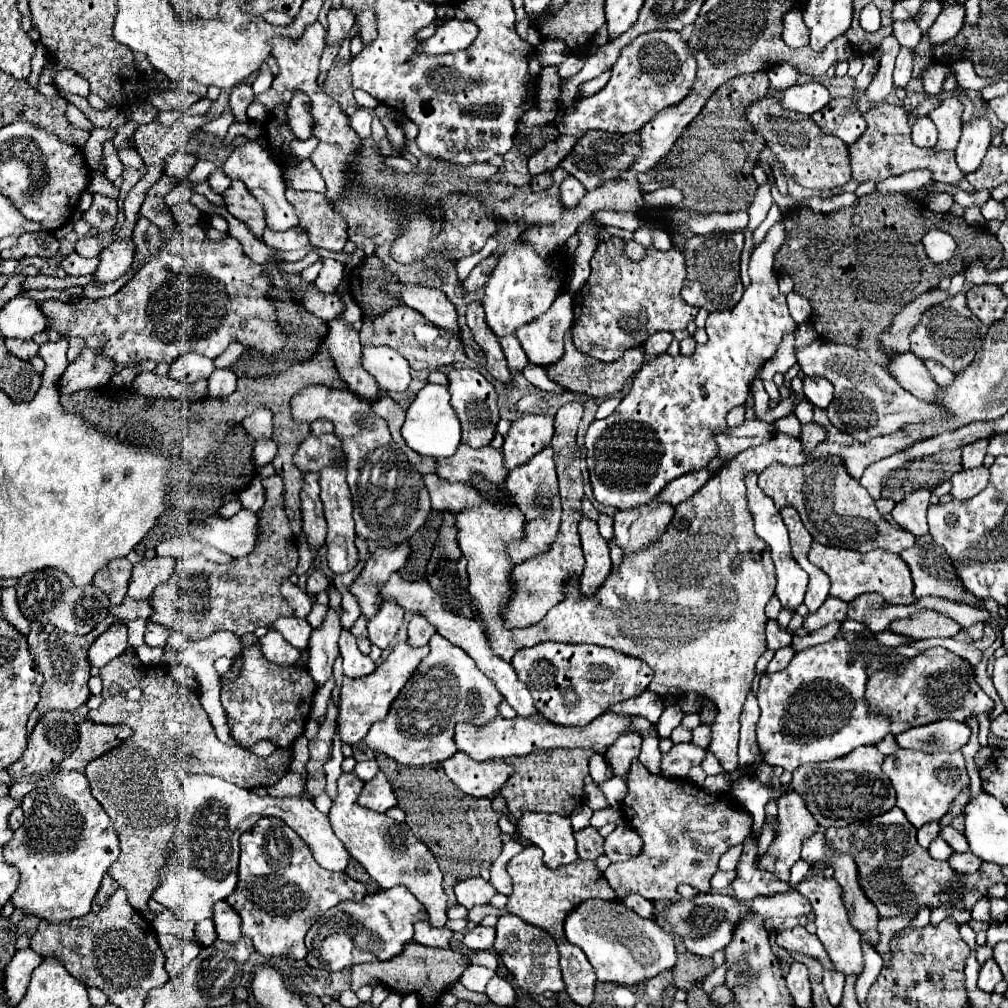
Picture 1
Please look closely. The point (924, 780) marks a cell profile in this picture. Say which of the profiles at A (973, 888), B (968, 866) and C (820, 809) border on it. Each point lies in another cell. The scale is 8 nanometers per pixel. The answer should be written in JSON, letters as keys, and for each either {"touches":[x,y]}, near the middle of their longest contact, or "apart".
{"A":{"touches":[906,816]},"B":"apart","C":{"touches":[889,779]}}

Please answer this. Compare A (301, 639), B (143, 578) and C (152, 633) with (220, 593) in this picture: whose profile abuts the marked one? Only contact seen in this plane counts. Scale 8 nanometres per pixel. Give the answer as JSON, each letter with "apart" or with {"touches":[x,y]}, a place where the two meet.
{"A":{"touches":[281,617]},"B":{"touches":[163,581]},"C":{"touches":[159,624]}}

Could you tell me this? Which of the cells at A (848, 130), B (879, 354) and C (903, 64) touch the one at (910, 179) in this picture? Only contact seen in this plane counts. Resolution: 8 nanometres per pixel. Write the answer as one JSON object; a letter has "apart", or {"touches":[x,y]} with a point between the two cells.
{"A":"apart","B":{"touches":[891,193]},"C":"apart"}

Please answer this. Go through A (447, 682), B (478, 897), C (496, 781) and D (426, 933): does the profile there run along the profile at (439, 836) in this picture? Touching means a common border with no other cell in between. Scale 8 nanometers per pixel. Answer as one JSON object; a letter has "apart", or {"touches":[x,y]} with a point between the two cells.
{"A":{"touches":[405,763]},"B":{"touches":[466,878]},"C":{"touches":[459,787]},"D":"apart"}

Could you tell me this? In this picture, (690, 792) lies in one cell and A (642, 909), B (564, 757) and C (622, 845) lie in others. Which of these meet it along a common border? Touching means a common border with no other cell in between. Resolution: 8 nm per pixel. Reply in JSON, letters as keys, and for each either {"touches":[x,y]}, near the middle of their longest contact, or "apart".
{"A":{"touches":[637,894]},"B":"apart","C":{"touches":[640,839]}}

